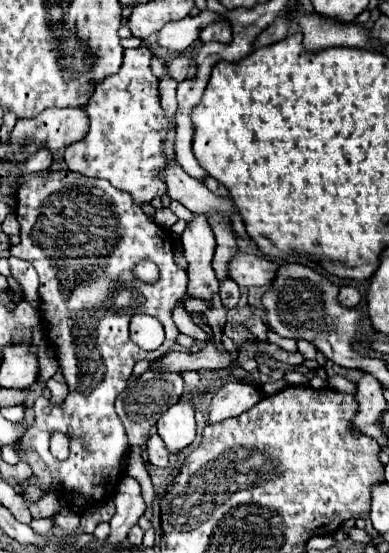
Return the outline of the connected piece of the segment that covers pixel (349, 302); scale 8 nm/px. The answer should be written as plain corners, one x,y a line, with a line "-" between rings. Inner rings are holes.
343,286
339,292
339,302
345,306
357,306
361,300
361,294
355,286

